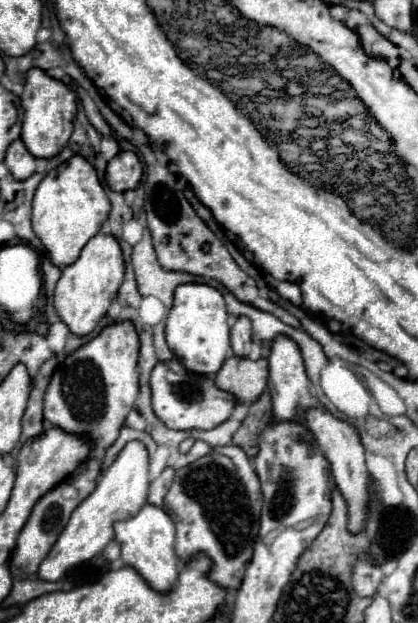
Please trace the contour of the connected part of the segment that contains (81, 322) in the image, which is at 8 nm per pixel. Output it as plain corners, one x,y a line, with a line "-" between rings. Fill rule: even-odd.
98,232
84,246
80,258
62,270
62,276
54,290
54,308
72,334
86,336
98,326
100,318
108,312
112,298
120,288
122,278
124,278
124,258
118,240
114,236

